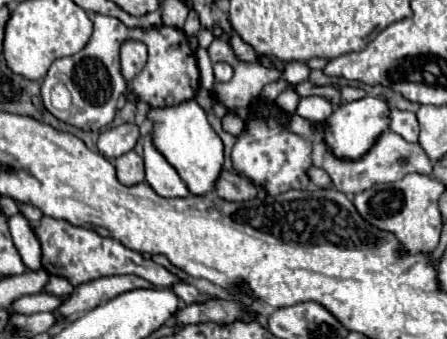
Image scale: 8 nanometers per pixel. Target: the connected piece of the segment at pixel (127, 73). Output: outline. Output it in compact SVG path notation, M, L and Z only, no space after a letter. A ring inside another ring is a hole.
M127 40L121 46L121 72L125 80L131 80L147 60L147 46L141 44L139 40Z

